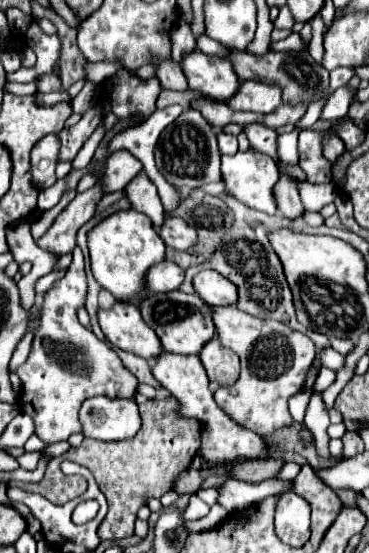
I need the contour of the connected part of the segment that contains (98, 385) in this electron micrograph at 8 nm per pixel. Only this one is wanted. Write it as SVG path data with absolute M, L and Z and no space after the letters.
M74 247L66 275L44 293L40 325L34 331L30 355L26 363L16 369L22 381L22 393L18 397L20 411L34 419L36 435L46 443L66 441L72 433L80 433L78 411L84 399L100 393L126 393L126 399L136 399L138 393L140 381L122 365L120 357L90 329L80 325L76 309L84 305L84 297L84 257L80 247Z

